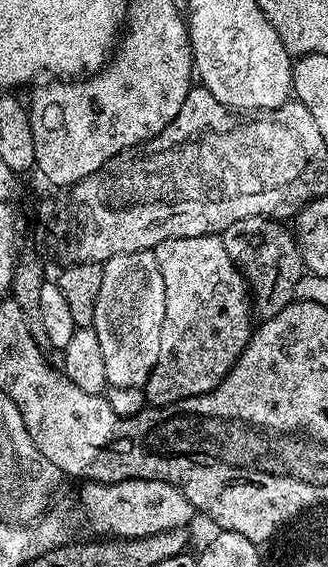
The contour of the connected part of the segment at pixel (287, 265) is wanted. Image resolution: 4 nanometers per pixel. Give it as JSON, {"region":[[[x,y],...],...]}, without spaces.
{"region":[[[249,217],[232,223],[232,227],[222,230],[220,236],[228,255],[246,281],[253,312],[265,319],[284,311],[284,307],[295,300],[297,285],[304,276],[298,239],[291,226],[273,217]]]}

